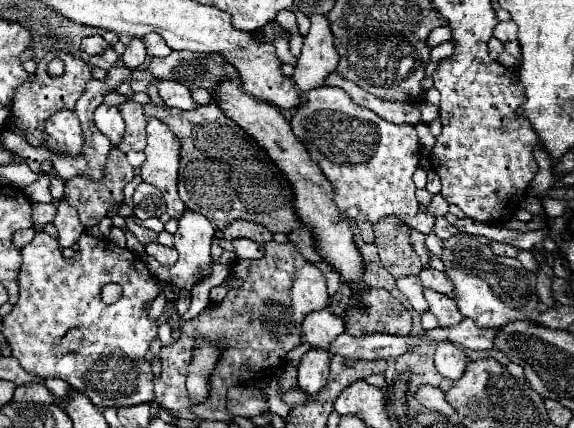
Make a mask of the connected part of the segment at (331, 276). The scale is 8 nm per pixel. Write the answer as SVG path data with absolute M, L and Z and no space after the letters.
M316 263L320 267L320 271L326 275L326 281L328 281L328 295L334 297L334 293L338 291L338 285L340 285L340 275L338 271L332 267L332 265L326 265L326 263Z

